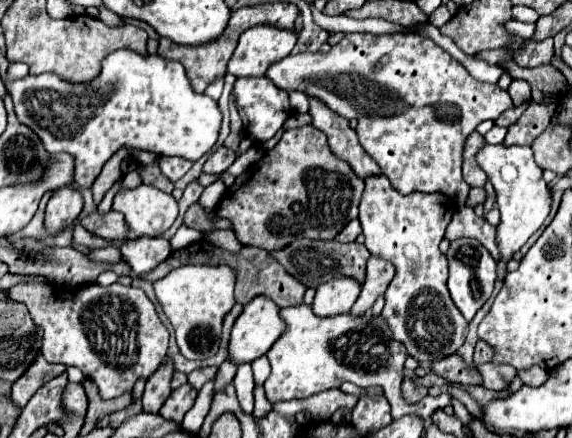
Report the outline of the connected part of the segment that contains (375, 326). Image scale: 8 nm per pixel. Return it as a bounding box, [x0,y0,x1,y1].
[263,305,451,419]

